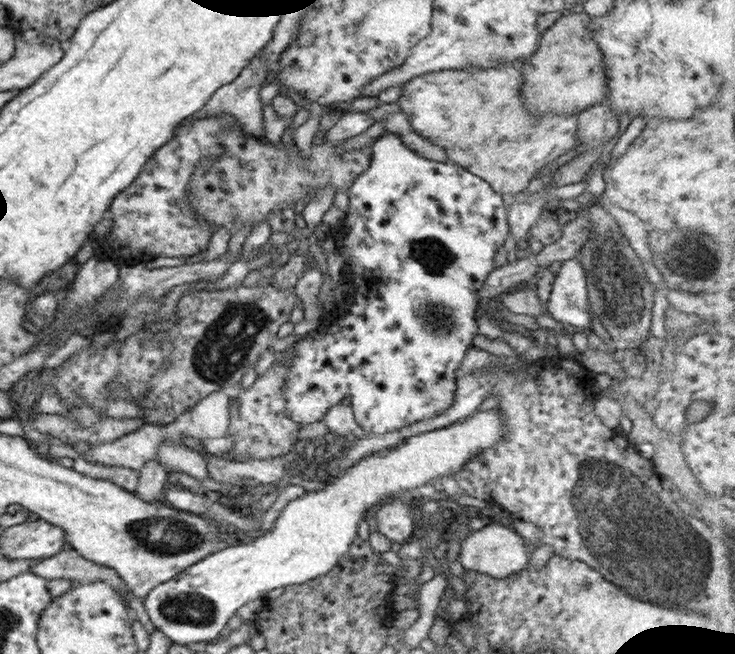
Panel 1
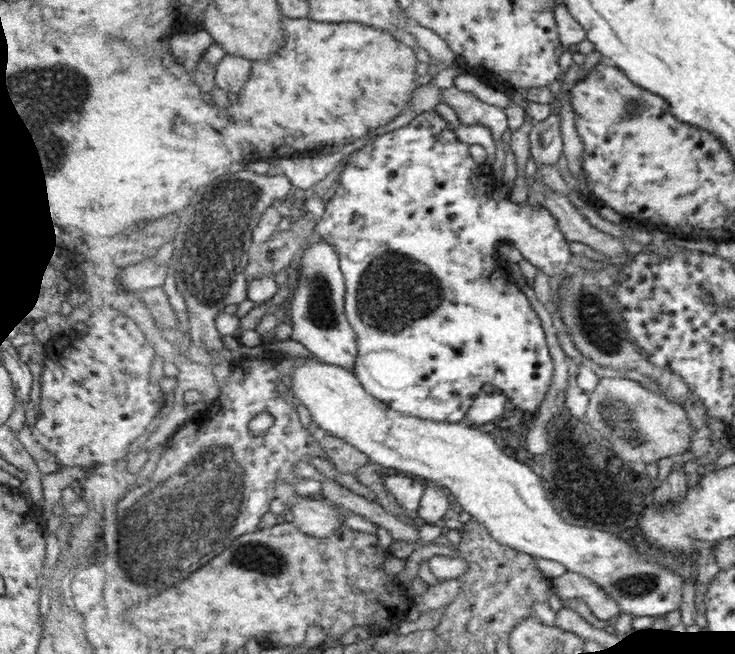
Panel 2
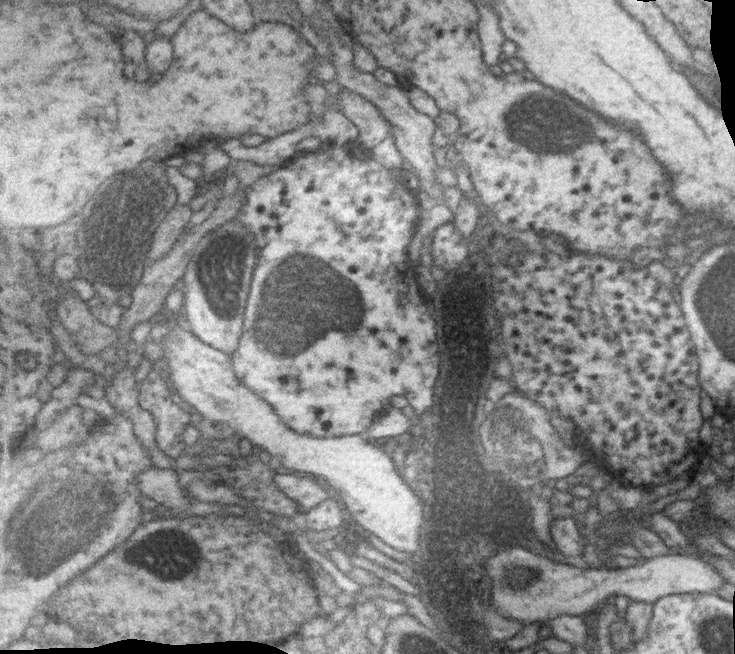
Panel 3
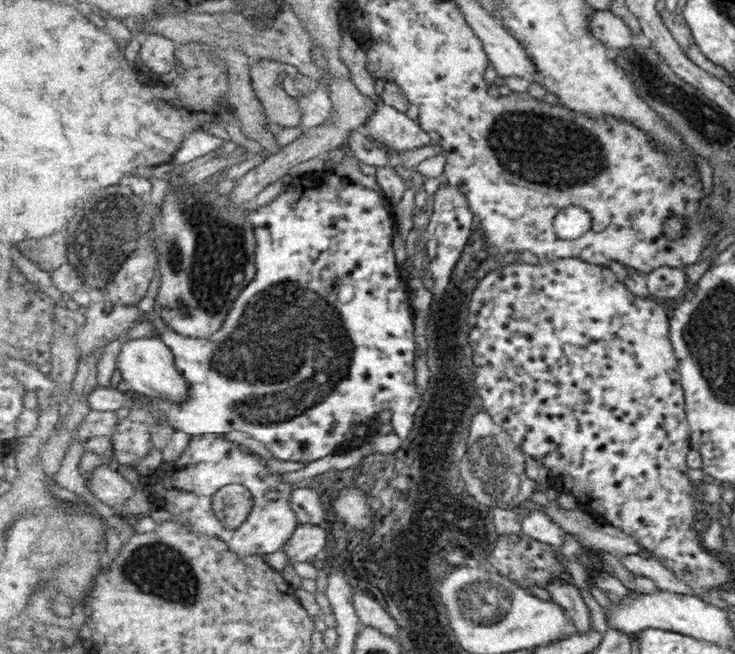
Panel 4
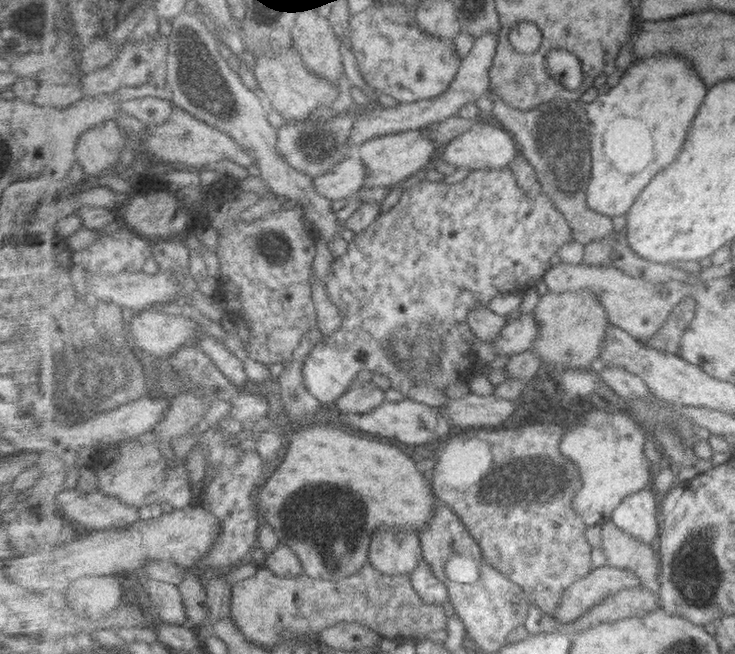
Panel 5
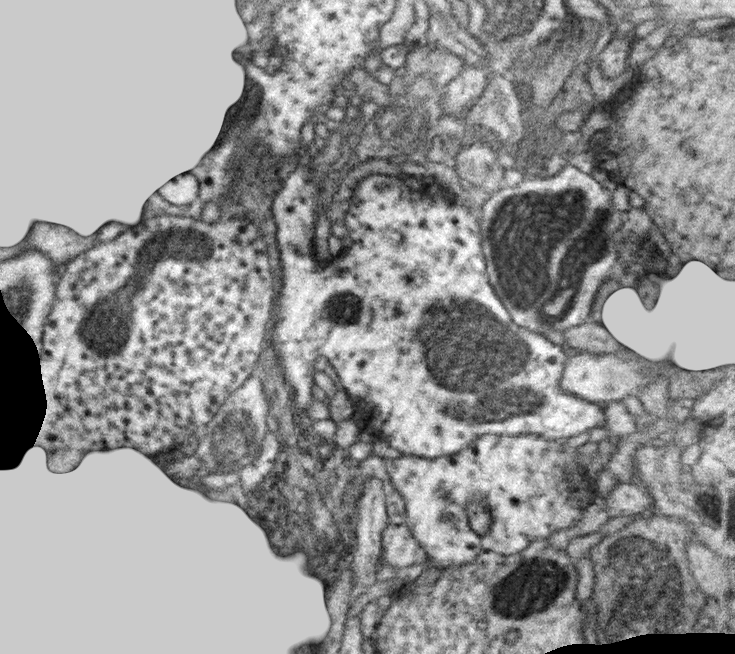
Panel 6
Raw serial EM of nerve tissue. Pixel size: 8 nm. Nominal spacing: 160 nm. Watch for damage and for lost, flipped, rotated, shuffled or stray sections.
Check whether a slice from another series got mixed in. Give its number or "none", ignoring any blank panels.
5

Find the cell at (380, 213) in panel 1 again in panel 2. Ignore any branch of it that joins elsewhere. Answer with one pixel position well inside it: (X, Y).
(418, 237)

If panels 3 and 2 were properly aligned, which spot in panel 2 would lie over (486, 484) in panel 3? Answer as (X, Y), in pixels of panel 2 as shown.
(591, 468)

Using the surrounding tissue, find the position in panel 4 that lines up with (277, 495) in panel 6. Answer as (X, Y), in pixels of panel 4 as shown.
(431, 517)

